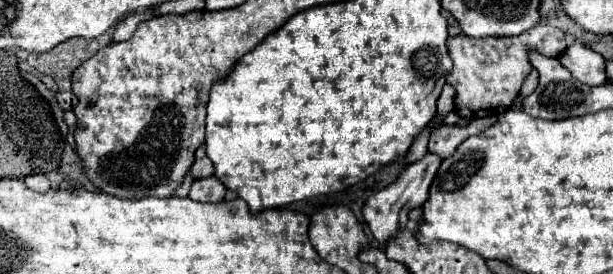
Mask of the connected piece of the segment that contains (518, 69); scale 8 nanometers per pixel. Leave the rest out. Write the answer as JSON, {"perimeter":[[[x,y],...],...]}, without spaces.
{"perimeter":[[[539,23],[519,37],[451,37],[449,55],[453,69],[447,75],[447,83],[455,89],[455,111],[465,119],[501,115],[509,111],[519,95],[521,83],[531,71],[527,49],[535,49],[546,57],[557,58],[559,53],[567,49],[567,41],[561,29],[544,23]]]}

